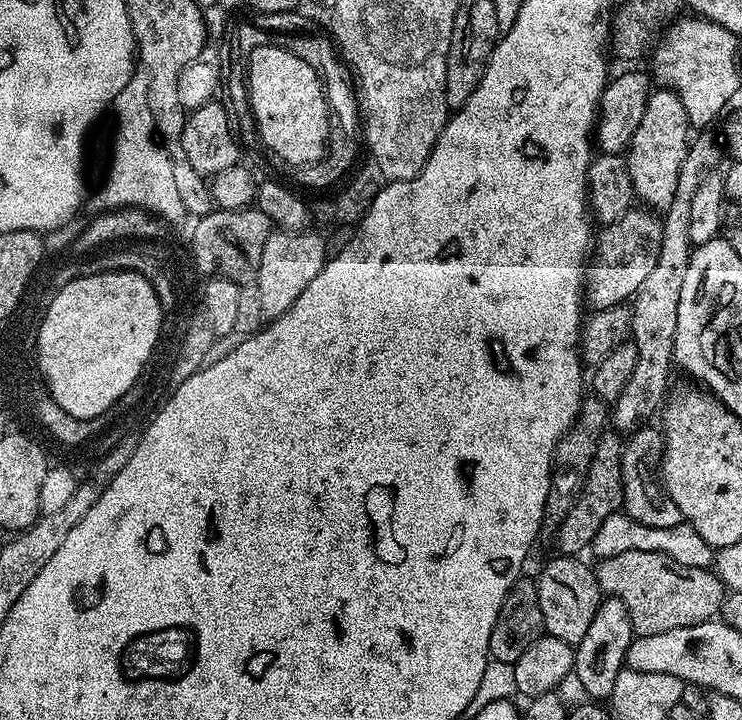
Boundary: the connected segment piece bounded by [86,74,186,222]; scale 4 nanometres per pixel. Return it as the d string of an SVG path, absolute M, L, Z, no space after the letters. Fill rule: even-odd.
M133 74L130 82L122 86L122 94L118 94L114 105L116 112L116 133L112 136L112 157L108 160L108 173L100 184L100 189L86 200L86 212L88 216L96 217L113 209L140 209L146 213L152 213L165 222L185 219L186 213L182 204L181 195L177 191L177 183L174 180L174 172L177 165L172 163L170 157L152 141L154 138L154 125L150 114L150 94L148 93L148 78L143 74Z

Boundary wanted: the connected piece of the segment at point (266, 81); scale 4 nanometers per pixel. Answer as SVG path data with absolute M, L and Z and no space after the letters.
M267 42L260 47L255 48L252 54L247 57L246 89L249 101L251 103L252 119L255 121L259 139L264 139L265 146L268 147L278 159L285 160L286 163L290 164L289 166L311 165L315 163L316 160L320 160L325 155L325 151L329 145L330 109L328 106L328 97L325 93L322 83L321 73L316 72L314 69L308 66L302 58L296 57L294 54L292 54L287 46L280 45L279 48L279 46L273 44L273 42Z

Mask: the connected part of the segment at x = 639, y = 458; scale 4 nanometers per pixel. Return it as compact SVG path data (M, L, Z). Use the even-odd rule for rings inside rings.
M641 426L627 437L622 454L623 511L642 526L678 526L685 523L682 510L674 506L660 478L658 465L664 454L664 434L659 427Z

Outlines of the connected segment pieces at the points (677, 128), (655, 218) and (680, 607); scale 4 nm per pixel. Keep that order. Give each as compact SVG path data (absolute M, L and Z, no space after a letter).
M671 90L656 91L648 97L642 122L638 122L638 130L634 130L634 138L628 143L626 159L633 193L639 199L641 196L648 203L645 205L649 209L666 210L670 202L674 202L674 189L678 186L678 170L682 166L682 158L686 158L686 150L690 143L690 125L686 118L686 106L682 106L682 98L678 98L678 94Z
M630 210L612 224L599 229L594 251L586 268L586 304L589 309L609 308L631 301L638 286L654 270L658 250L662 250L662 220L655 211Z
M630 550L627 554L600 560L597 565L594 571L601 593L616 596L626 606L636 636L662 634L665 630L678 630L678 626L706 622L724 604L726 589L715 571L682 566L682 562L661 552Z

